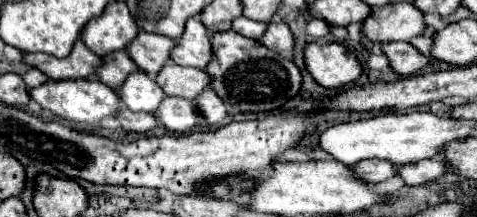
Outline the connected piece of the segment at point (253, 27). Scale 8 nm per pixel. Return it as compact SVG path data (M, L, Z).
M236 17L234 23L232 23L232 29L244 37L250 37L250 39L260 39L264 35L264 31L268 29L268 23L262 23L262 21L252 21L248 17Z

